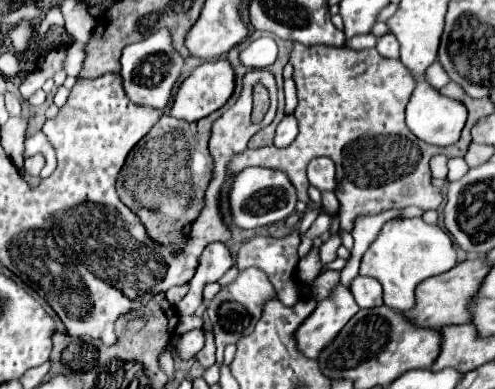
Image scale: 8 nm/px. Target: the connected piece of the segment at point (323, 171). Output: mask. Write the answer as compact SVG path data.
M315 158L307 166L307 178L309 182L319 188L321 192L325 190L335 190L335 164L331 158Z

